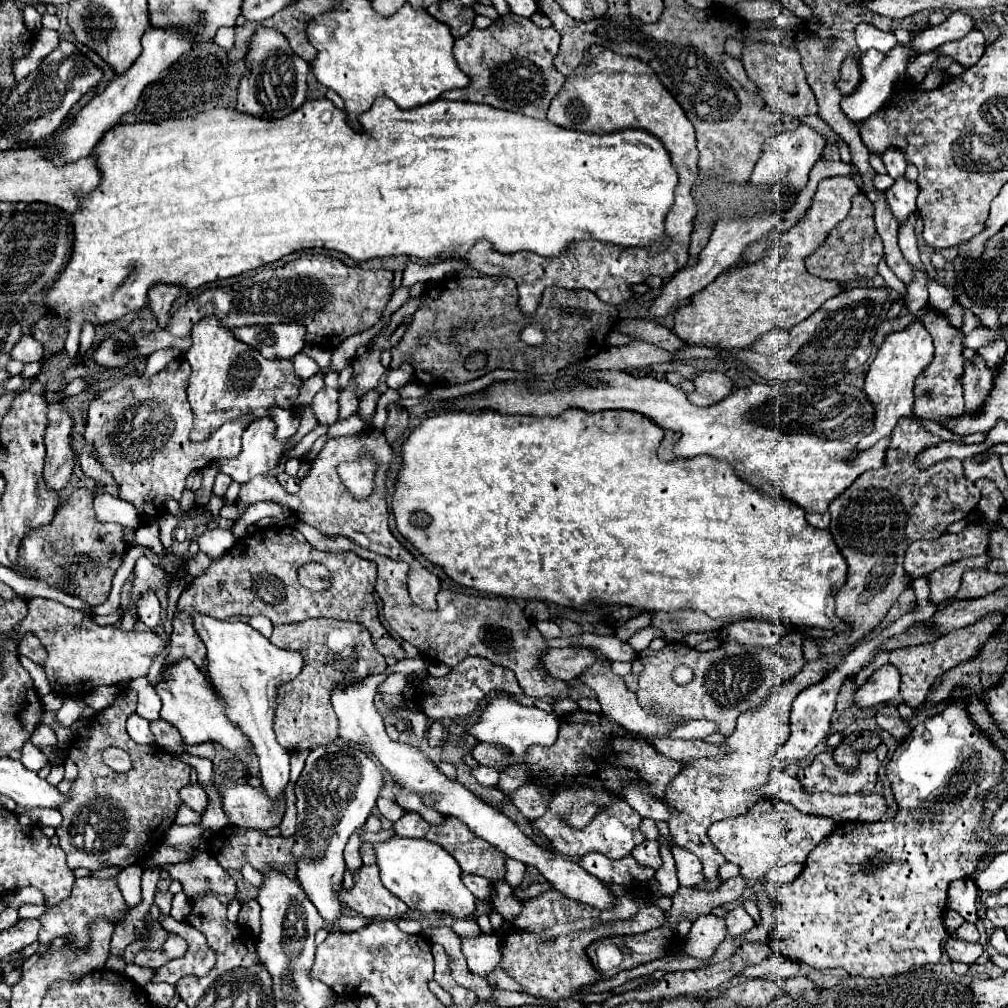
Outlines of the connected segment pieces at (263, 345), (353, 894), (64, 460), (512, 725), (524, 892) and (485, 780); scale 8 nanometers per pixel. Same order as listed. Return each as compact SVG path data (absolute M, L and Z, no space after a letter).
M299 323L237 327L233 333L267 359L293 359L305 347L305 329Z
M377 865L359 867L353 887L345 889L341 885L339 903L367 919L399 919L409 911L399 897L383 887Z
M49 403L49 427L45 433L47 463L45 481L57 493L63 491L73 473L73 447L71 447L73 421L59 403Z
M497 697L481 711L477 723L471 727L469 733L479 741L481 741L481 733L485 733L483 739L487 743L501 743L507 749L511 749L511 753L519 759L531 745L553 745L557 739L557 731L559 731L559 719L555 713L545 713L537 707L521 705L519 701L509 697Z
M545 881L544 883L533 884L526 889L518 888L515 890L514 895L521 901L527 901L537 895L540 895L543 891L547 891L552 888L553 886L551 883Z
M479 765L479 767L471 769L471 775L473 775L483 787L493 787L493 785L499 781L499 771L493 769L493 767L485 767L485 765Z

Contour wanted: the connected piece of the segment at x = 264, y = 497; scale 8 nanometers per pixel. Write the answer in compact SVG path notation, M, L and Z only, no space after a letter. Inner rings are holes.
M369 429L367 433L363 433L363 437L355 435L345 435L345 437L335 437L329 439L323 447L323 451L317 455L317 459L311 463L311 473L301 479L301 489L297 495L289 495L273 475L261 475L261 477L253 477L249 483L245 483L241 487L239 493L239 501L245 505L253 505L259 501L275 501L279 505L287 505L295 517L299 521L309 523L311 527L319 529L323 533L323 537L337 537L343 535L347 539L351 539L353 543L357 543L359 547L365 547L369 551L375 551L379 555L387 555L391 559L397 561L405 561L411 565L411 573L409 573L409 595L413 599L413 603L421 609L437 609L435 603L435 595L439 593L439 579L437 575L429 573L417 559L413 559L413 555L393 537L393 533L389 531L389 513L387 513L387 501L385 501L385 473L389 469L393 455L391 455L391 447L383 435L383 431L379 429ZM371 455L375 457L375 461L379 461L379 471L375 475L375 493L363 501L357 501L355 497L351 497L351 493L347 491L347 487L341 483L339 475L337 475L337 465L341 461L355 461L359 457Z

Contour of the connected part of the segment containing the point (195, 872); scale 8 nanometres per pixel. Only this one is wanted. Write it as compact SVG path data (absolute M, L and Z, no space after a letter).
M207 851L193 853L191 861L167 865L167 873L183 885L187 899L197 899L203 893L215 893L223 905L229 905L235 899L235 881Z

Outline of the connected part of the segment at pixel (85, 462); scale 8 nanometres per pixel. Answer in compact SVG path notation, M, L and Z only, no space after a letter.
M85 445L85 447L83 447L81 459L79 459L83 473L87 477L95 479L95 481L102 481L111 495L119 497L119 489L115 481L113 481L112 475L101 469L103 465L99 465L99 461L95 459L95 455L91 455L91 451L93 451L93 447L91 447L91 445Z

